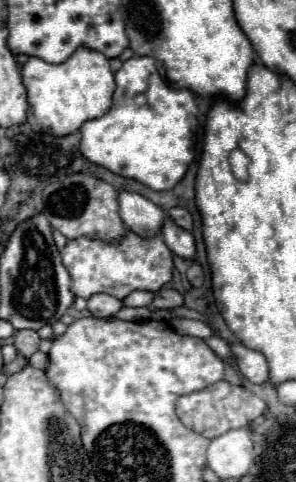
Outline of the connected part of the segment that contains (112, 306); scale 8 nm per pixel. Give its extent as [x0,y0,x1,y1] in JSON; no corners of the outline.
[88,295,122,319]

